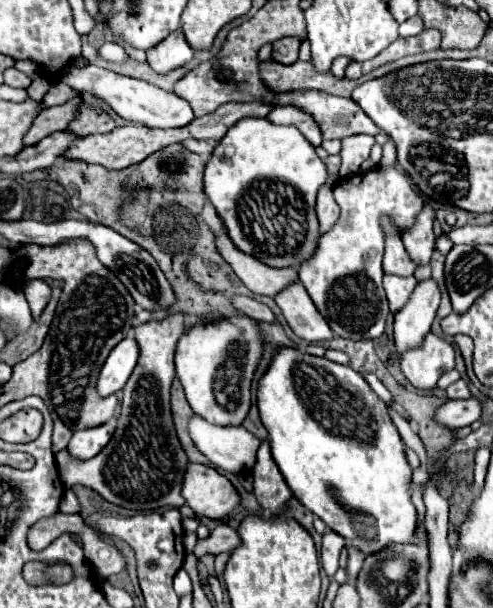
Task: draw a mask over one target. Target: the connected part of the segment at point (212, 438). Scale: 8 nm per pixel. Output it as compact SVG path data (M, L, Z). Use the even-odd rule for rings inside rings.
M193 416L189 434L213 466L225 472L239 474L241 470L251 470L257 462L255 458L261 442L243 426L221 428L205 422L201 416Z

